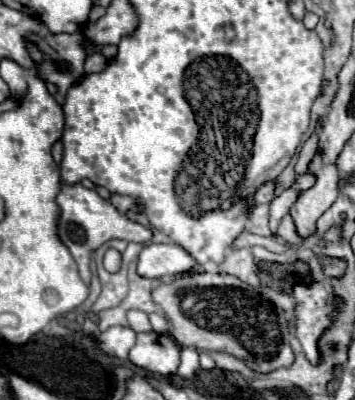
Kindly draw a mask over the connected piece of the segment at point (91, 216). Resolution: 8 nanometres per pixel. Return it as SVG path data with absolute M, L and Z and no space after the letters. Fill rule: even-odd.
M81 183L79 185L61 185L61 193L57 197L57 203L61 207L61 217L59 217L59 237L61 241L69 247L73 253L81 279L89 285L91 283L91 271L89 271L89 257L91 251L95 251L101 243L109 239L125 239L125 241L135 241L135 243L147 243L153 239L153 231L147 225L141 225L137 221L127 219L123 213L117 211L109 201L105 201L97 191L85 189Z

